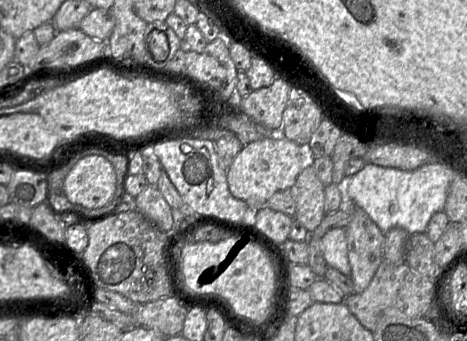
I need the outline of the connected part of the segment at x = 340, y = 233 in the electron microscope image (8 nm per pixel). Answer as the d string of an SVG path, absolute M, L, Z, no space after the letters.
M332 228L321 238L321 251L329 267L351 275L345 228Z

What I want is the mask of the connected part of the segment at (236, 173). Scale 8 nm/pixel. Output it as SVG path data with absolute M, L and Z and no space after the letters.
M268 133L259 141L244 145L227 171L227 184L231 194L244 201L250 209L267 204L277 191L290 189L302 171L300 145L277 133Z

